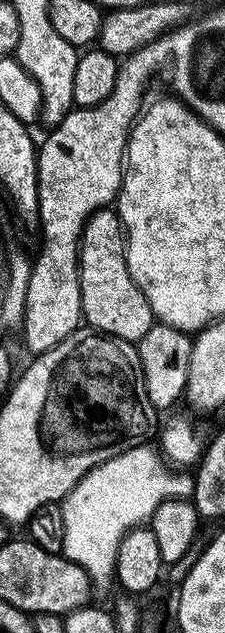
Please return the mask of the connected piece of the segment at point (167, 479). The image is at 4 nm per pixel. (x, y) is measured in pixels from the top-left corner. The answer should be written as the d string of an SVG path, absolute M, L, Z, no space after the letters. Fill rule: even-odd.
M145 444L130 448L98 464L64 497L62 520L66 520L66 540L62 553L90 576L115 575L118 548L124 535L143 527L163 502L192 497L195 477L188 472L173 472L150 447Z

